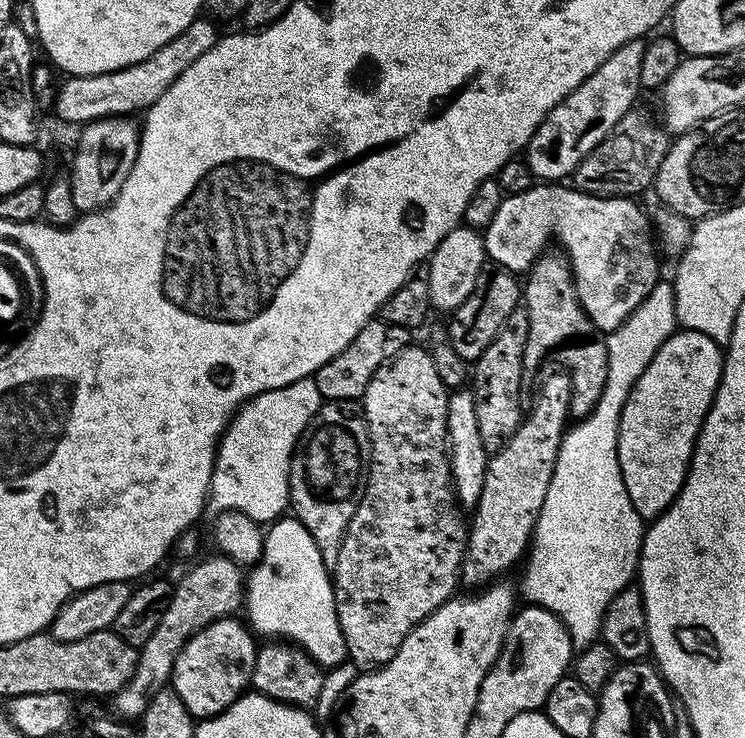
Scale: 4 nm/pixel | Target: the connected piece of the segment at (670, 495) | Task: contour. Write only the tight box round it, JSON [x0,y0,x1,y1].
[618,334,724,522]

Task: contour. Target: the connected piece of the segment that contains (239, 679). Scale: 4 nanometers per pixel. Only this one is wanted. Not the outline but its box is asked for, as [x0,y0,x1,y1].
[171,616,258,722]

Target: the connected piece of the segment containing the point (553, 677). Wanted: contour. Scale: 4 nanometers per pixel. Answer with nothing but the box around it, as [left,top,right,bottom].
[479,607,574,721]

